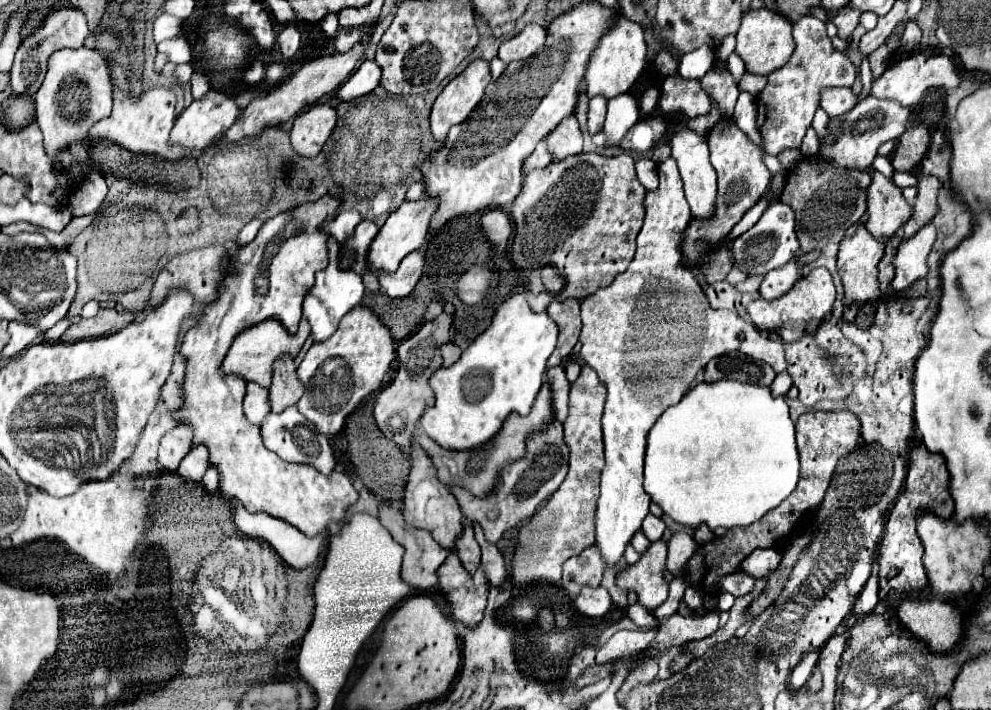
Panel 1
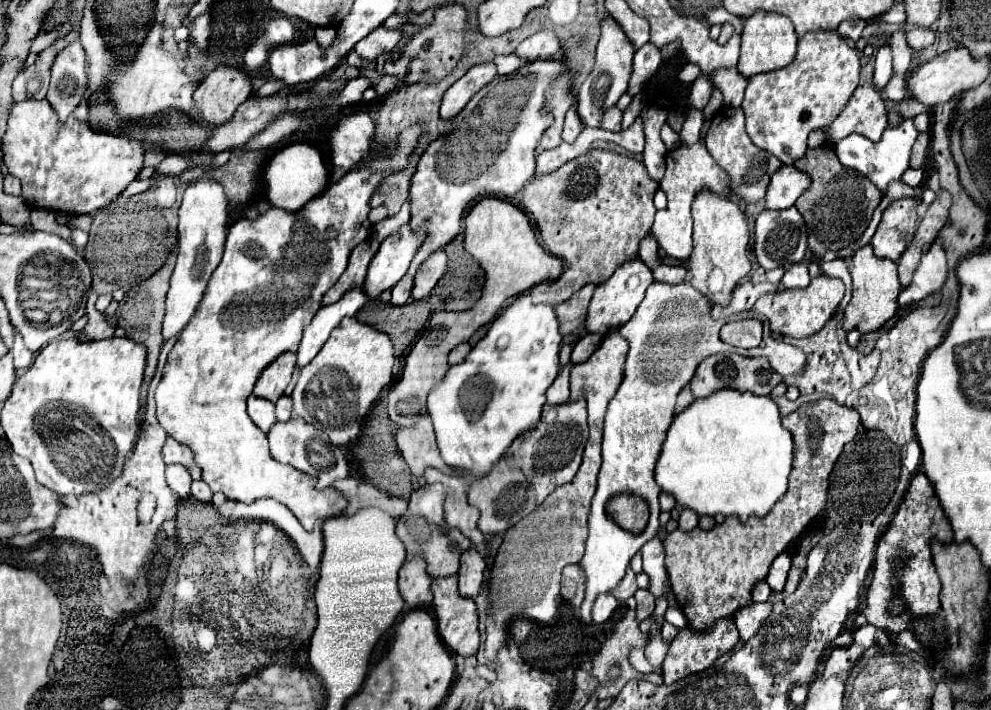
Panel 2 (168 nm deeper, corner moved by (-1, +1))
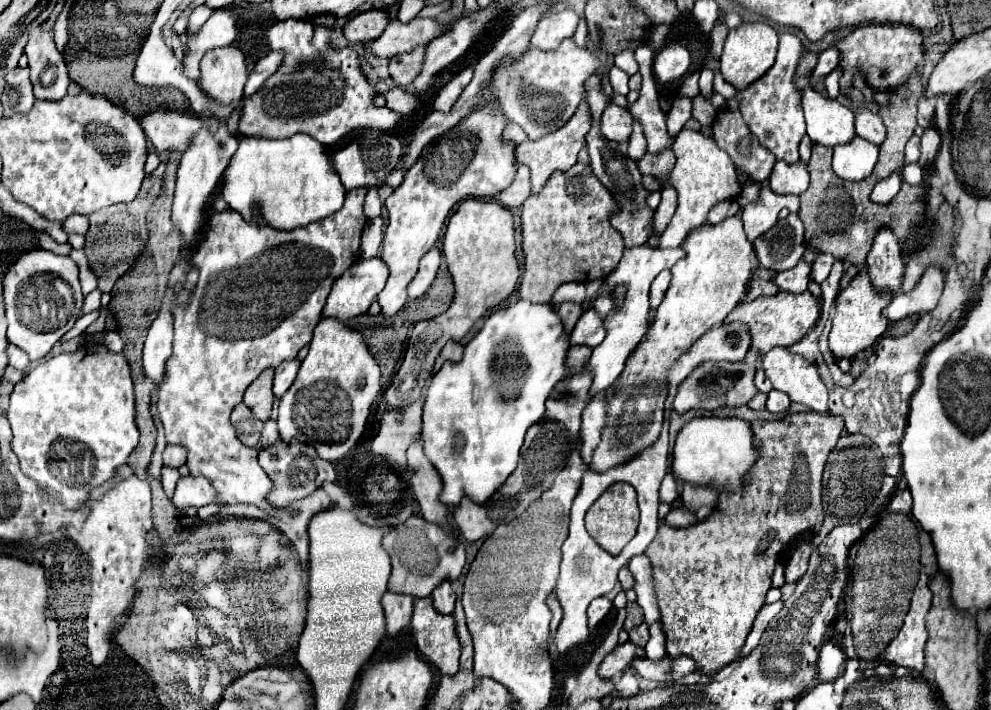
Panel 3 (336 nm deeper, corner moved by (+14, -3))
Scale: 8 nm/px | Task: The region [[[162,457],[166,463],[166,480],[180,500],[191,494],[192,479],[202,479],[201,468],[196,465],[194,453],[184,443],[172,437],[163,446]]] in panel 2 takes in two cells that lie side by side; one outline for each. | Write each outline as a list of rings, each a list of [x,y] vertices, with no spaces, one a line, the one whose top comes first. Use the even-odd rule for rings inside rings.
[[[171,436],[168,437],[163,446],[162,457],[166,464],[179,464],[186,467],[192,479],[202,479],[201,468],[196,465],[194,453],[184,443],[179,443]]]
[[[166,464],[166,480],[180,500],[188,499],[191,494],[192,478],[186,467],[179,464]]]

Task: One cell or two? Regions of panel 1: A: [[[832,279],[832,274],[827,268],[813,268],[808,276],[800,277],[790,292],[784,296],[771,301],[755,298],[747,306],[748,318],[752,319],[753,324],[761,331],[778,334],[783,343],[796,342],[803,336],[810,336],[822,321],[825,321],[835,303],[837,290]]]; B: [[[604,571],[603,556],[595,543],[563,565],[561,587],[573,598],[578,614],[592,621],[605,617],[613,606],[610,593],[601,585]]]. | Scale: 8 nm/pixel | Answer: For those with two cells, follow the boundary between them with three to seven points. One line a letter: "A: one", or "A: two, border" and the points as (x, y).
A: one
B: two, border (600, 585), (596, 587), (586, 585), (574, 599)

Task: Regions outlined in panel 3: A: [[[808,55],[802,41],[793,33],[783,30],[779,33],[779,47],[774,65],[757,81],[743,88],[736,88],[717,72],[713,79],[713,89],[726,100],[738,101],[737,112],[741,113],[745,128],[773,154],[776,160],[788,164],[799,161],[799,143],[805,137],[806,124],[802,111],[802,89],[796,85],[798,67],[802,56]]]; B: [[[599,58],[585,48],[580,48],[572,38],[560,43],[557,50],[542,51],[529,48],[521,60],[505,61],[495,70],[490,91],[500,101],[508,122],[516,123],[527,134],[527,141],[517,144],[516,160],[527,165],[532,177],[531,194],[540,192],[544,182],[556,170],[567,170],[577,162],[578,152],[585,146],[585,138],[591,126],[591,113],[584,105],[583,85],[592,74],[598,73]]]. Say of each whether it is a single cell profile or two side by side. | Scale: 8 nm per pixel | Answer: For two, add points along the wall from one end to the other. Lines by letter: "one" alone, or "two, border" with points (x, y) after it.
A: one
B: two, border (582, 103), (575, 109), (568, 120), (557, 129), (536, 140), (528, 139)

